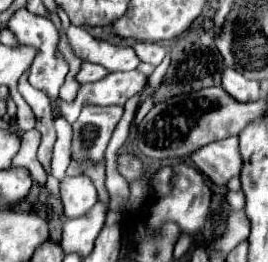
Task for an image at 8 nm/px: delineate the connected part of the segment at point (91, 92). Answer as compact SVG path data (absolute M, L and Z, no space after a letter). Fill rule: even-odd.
M113 72L107 78L93 82L93 84L81 84L79 94L73 102L63 102L59 100L59 110L63 118L73 124L83 108L83 104L99 104L99 106L109 106L109 104L125 104L129 98L135 94L143 92L147 86L147 76L141 72Z

